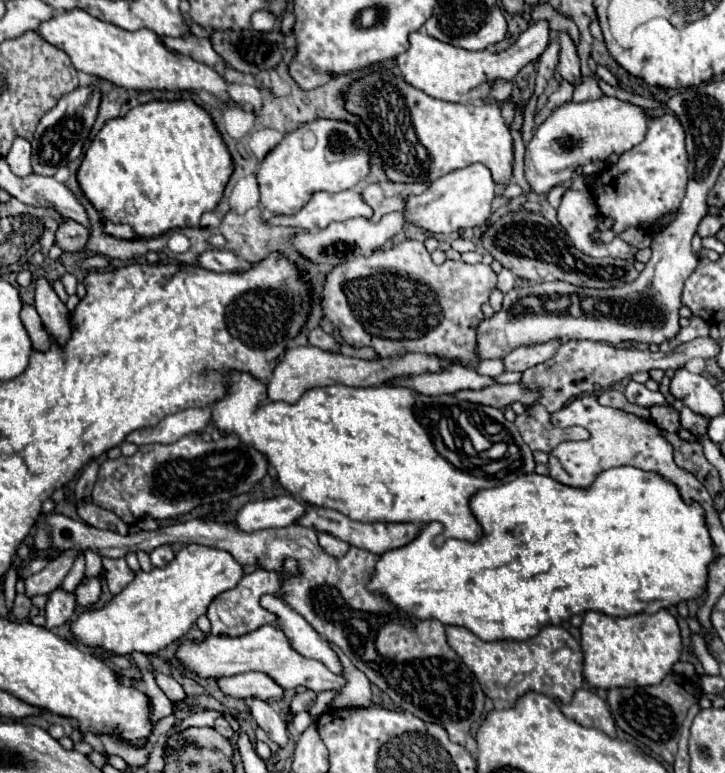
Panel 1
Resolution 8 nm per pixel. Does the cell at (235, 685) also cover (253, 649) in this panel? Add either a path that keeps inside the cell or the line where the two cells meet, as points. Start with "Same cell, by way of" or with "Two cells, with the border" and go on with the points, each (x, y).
Two cells, with the border (217, 679), (236, 676), (236, 674), (243, 674), (244, 672), (263, 672), (265, 675), (270, 676), (287, 693)

